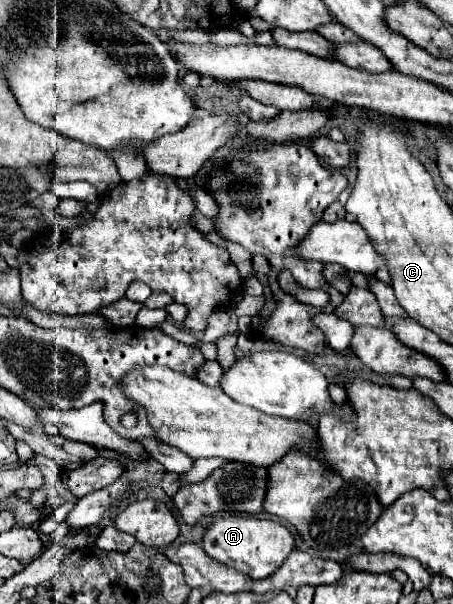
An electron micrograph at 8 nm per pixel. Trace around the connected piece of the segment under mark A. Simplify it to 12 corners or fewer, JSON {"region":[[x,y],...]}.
{"region":[[219,516],[203,550],[255,580],[285,562],[295,540],[269,518]]}

